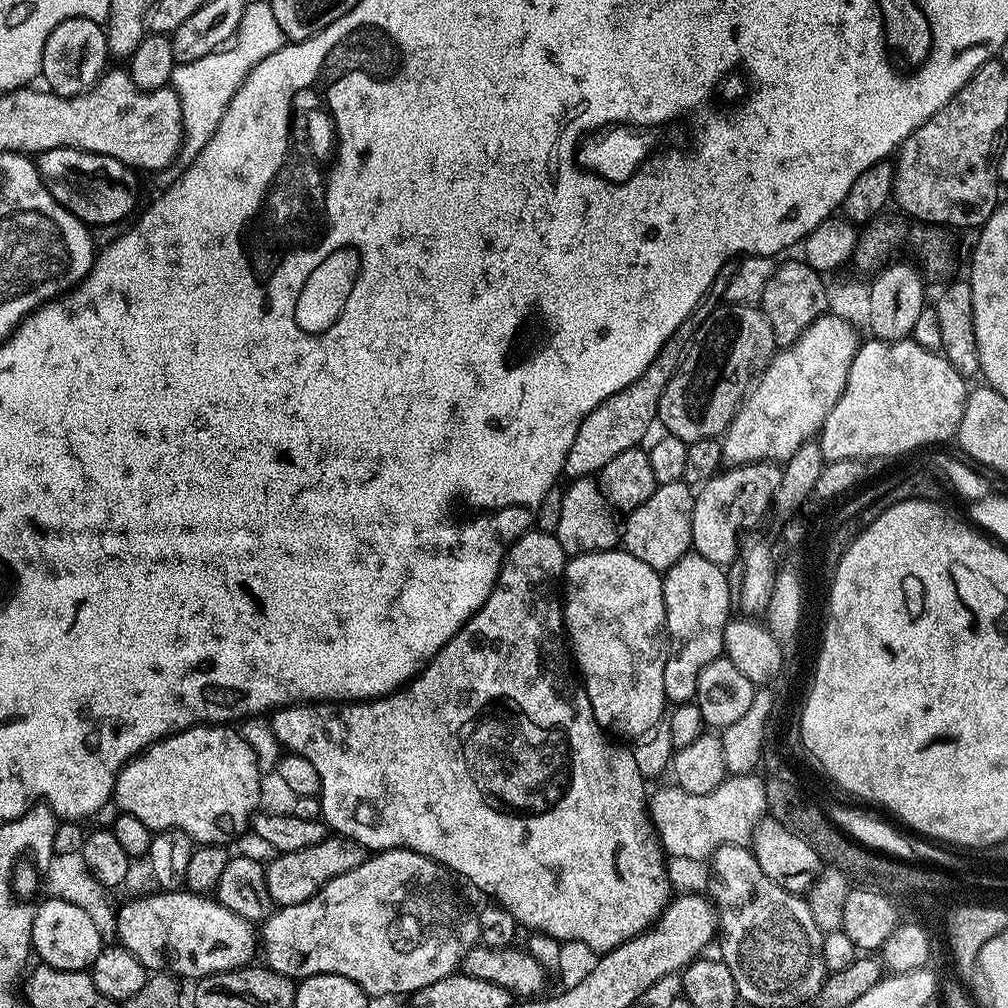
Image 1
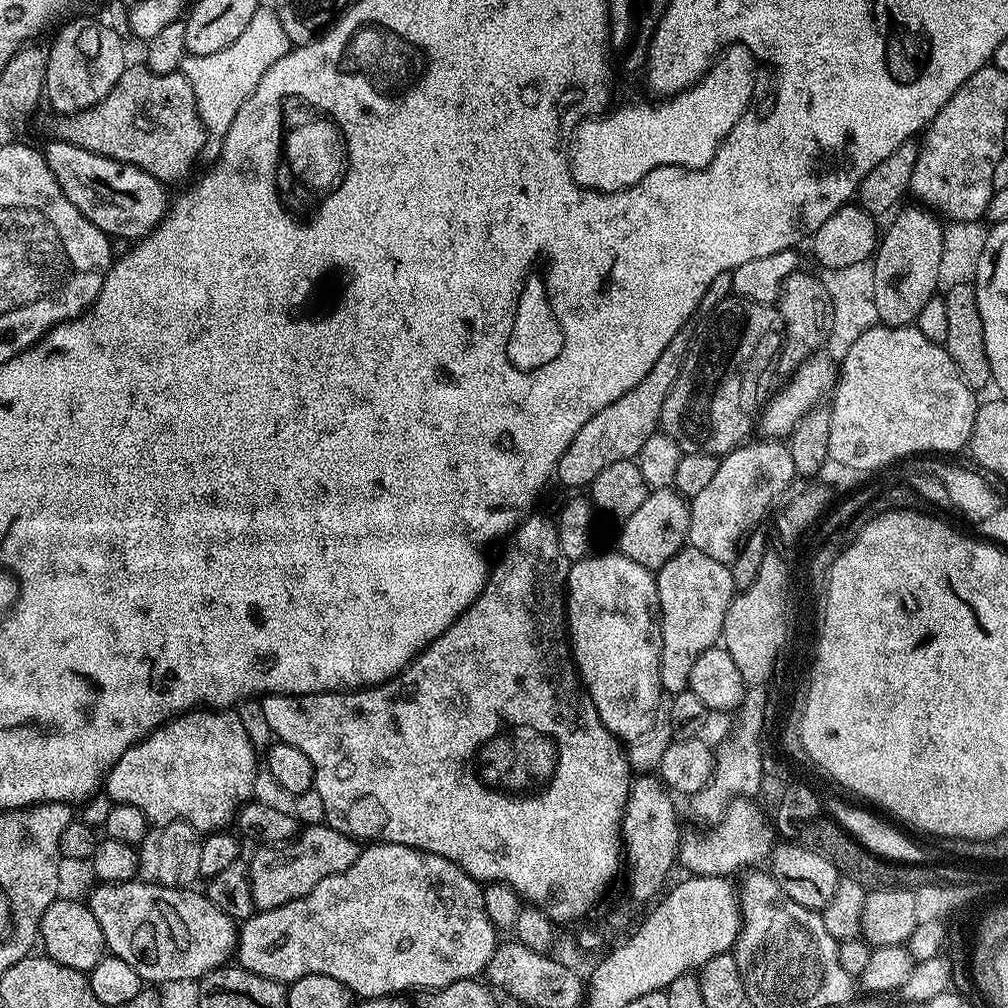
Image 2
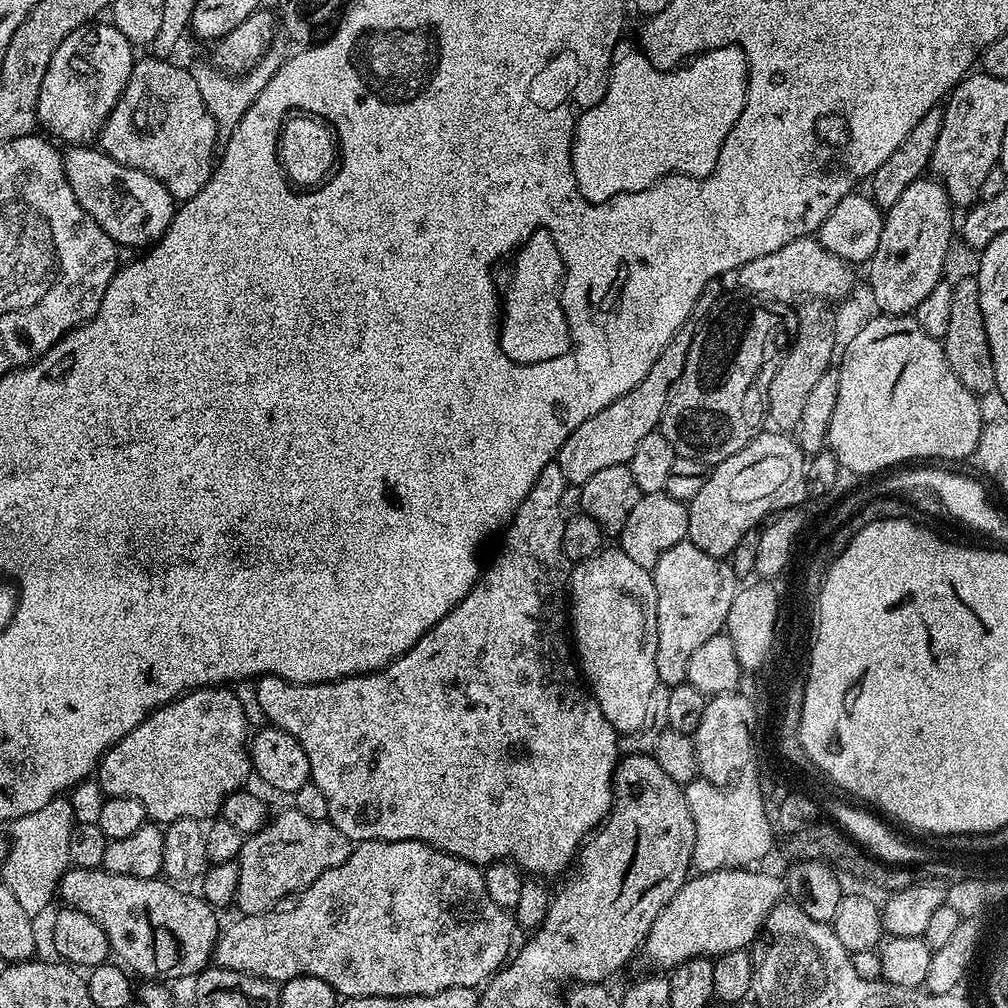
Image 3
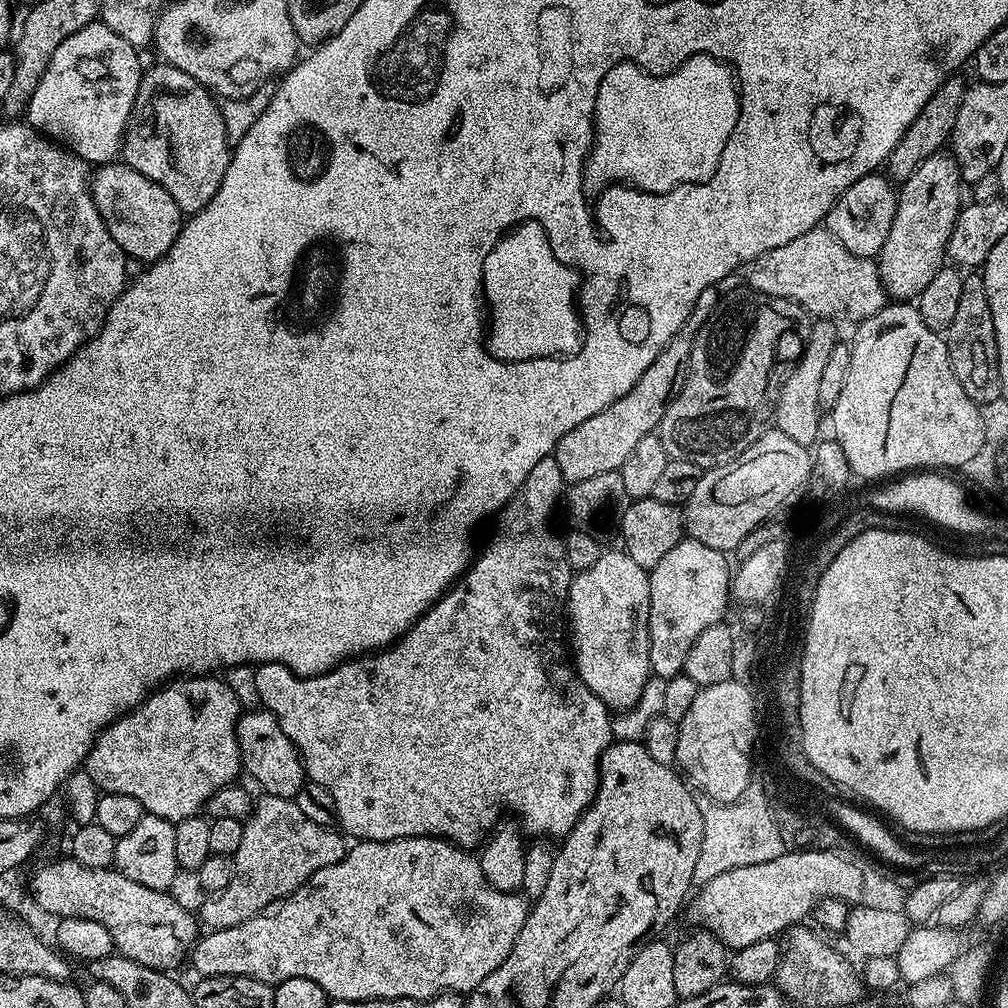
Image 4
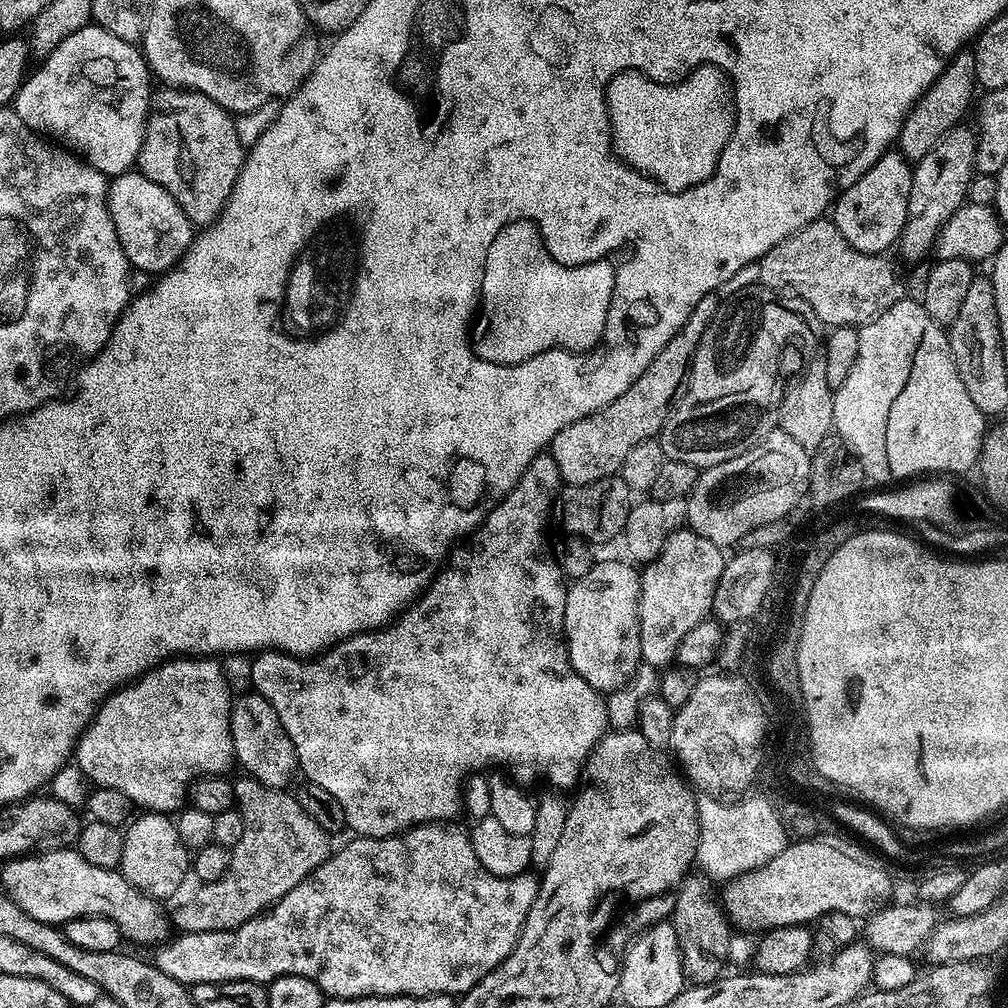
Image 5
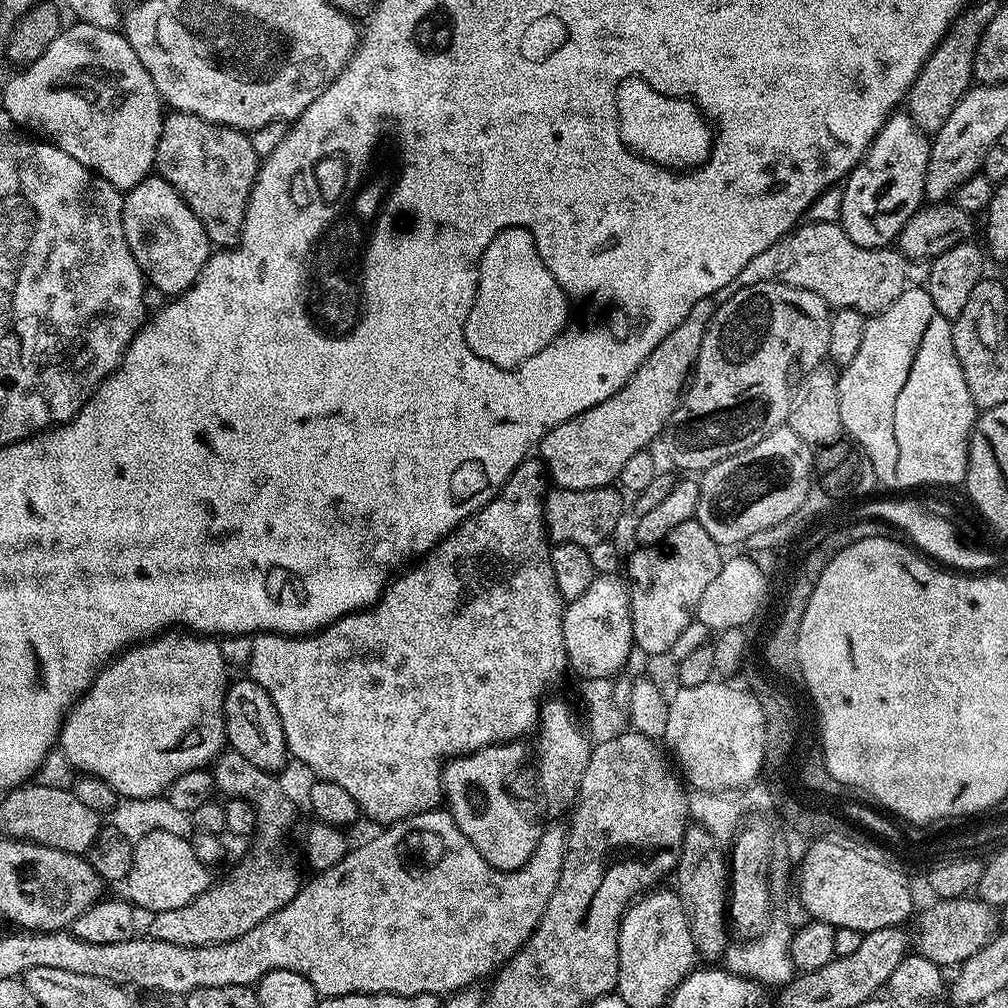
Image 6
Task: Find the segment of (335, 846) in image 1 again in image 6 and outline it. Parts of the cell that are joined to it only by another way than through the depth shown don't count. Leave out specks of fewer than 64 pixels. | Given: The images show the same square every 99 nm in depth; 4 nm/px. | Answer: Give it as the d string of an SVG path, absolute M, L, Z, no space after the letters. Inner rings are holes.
M231 750L221 752L210 771L217 793L230 800L242 798L250 802L258 814L258 824L251 841L252 853L225 880L217 879L212 887L194 898L194 902L186 902L186 906L178 906L178 910L151 913L147 935L183 948L225 944L234 938L242 938L246 930L254 930L258 922L282 910L282 906L293 900L302 887L295 866L283 856L284 839L296 820L296 804L284 793L277 777L266 770L258 770L258 766L242 758L242 754Z

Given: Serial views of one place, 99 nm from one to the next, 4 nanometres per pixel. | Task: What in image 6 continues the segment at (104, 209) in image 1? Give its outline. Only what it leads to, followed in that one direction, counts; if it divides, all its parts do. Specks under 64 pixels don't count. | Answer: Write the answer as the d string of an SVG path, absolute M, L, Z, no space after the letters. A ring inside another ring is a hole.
M159 174L148 176L138 182L138 186L127 189L122 206L122 230L126 234L126 246L130 246L130 254L134 254L134 262L138 262L145 281L151 287L153 284L158 291L165 292L168 298L180 296L196 281L210 255L208 235L202 222L194 218L194 210L186 206L182 194L178 194L178 190L174 190L174 186L170 186L170 182L163 180Z

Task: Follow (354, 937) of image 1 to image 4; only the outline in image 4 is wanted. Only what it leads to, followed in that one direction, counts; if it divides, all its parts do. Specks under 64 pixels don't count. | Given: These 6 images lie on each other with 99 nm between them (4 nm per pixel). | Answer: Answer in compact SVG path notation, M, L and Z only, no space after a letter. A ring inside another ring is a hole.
M407 836L397 840L362 840L345 851L343 858L334 862L334 866L322 866L318 874L314 874L287 900L275 910L261 914L242 922L239 926L217 928L209 931L208 936L201 935L195 948L190 953L190 965L197 977L206 976L249 976L273 986L281 984L286 978L310 978L322 986L322 990L332 1000L428 1000L431 996L439 996L441 992L457 994L471 993L479 986L510 954L518 934L528 917L529 901L515 892L503 892L486 882L486 874L482 874L479 859L469 849L462 848L450 840L441 840L439 836Z

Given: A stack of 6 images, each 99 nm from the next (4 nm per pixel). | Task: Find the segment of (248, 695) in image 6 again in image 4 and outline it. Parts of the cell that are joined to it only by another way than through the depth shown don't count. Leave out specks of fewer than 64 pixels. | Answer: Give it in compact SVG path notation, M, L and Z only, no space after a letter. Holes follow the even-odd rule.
M263 706L245 711L236 727L236 737L243 771L258 778L267 795L287 800L295 798L298 790L302 790L306 783L304 762L300 759L300 752L294 742L286 738L286 733L283 732L275 714Z

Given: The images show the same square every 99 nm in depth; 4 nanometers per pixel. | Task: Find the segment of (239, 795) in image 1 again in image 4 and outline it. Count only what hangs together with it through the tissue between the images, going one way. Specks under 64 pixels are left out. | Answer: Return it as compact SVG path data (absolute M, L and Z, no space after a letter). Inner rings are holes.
M219 675L173 678L100 733L83 771L94 778L101 793L130 794L142 802L149 816L185 820L197 815L215 792L241 775L236 737L241 715L234 690Z

